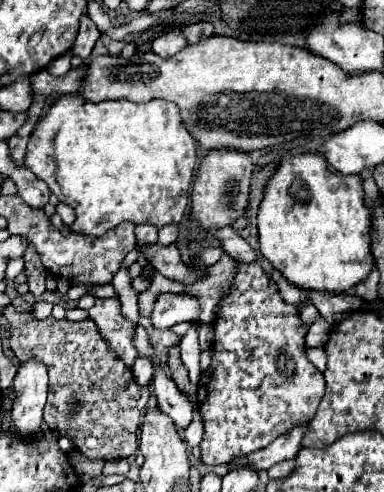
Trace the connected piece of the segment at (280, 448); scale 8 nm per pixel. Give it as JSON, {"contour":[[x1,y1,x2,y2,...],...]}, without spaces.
{"contour":[[296,424,292,430,288,430,286,434,280,434,268,448,262,448,260,452,252,452,248,456,240,456,240,460,234,460,230,464,230,468,240,466,240,464,250,464,256,470,268,470,270,466,282,462,282,460,290,460,298,454,298,450,302,448,302,438,306,434,308,424]]}

